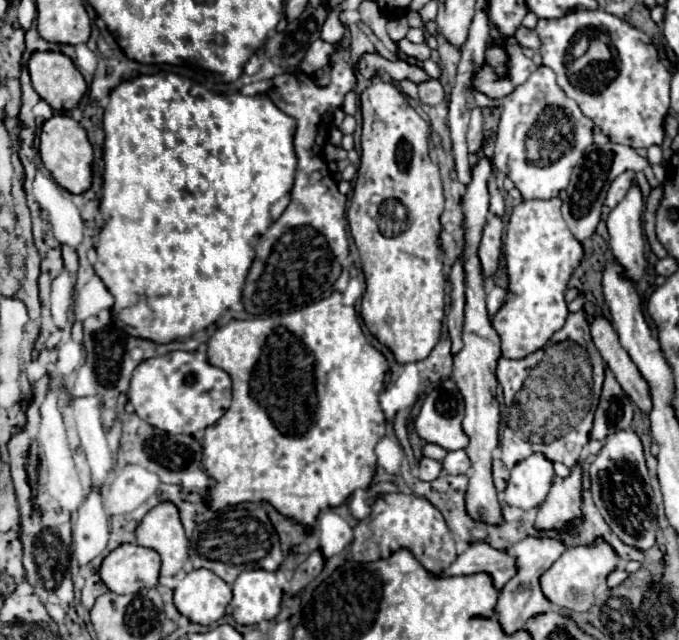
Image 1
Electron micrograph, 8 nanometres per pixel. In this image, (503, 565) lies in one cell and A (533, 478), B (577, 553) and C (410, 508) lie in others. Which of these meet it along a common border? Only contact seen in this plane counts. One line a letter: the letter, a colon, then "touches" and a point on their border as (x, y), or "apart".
A: apart
B: apart
C: touches (447, 567)

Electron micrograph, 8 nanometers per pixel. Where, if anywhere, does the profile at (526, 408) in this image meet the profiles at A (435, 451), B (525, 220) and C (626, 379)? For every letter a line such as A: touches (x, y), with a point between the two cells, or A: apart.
A: apart
B: touches (525, 355)
C: touches (593, 341)

